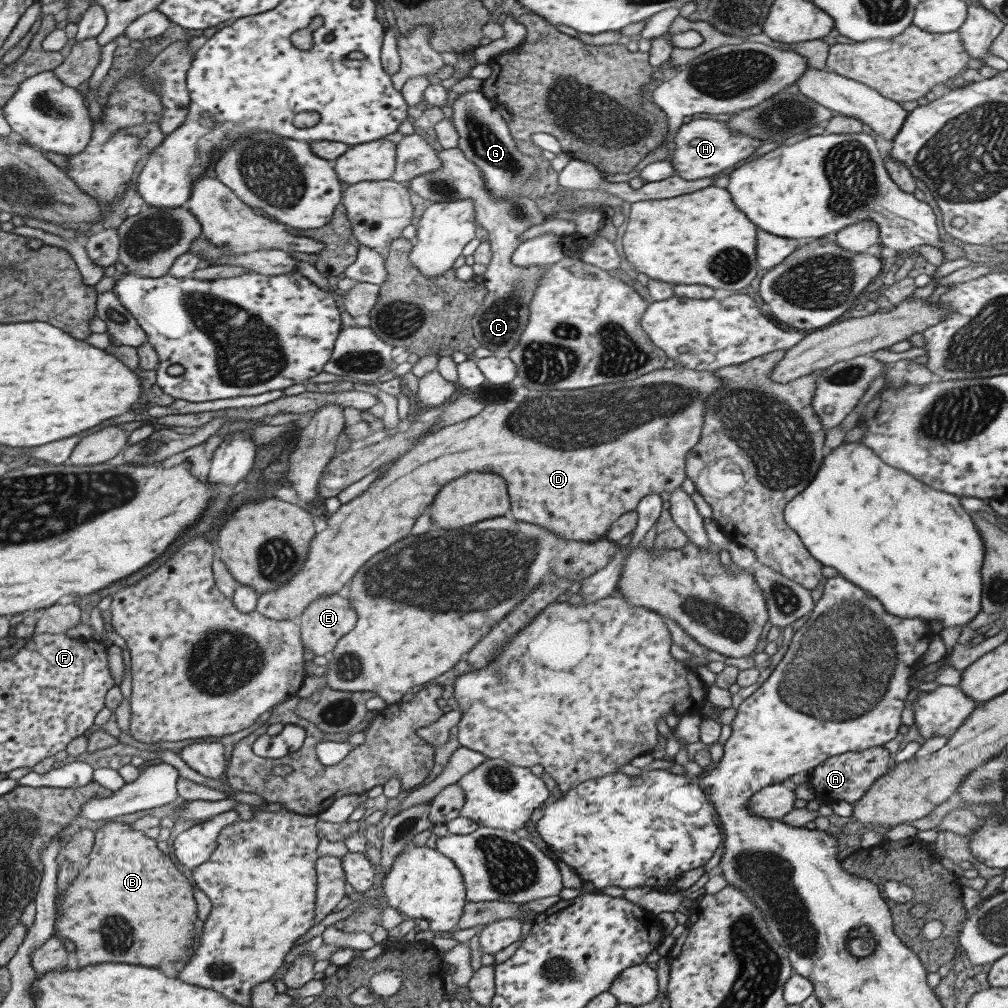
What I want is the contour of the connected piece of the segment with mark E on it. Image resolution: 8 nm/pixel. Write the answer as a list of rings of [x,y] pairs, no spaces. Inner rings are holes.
[[[344,592],[311,601],[296,620],[302,646],[315,656],[326,656],[355,624],[355,610]]]

